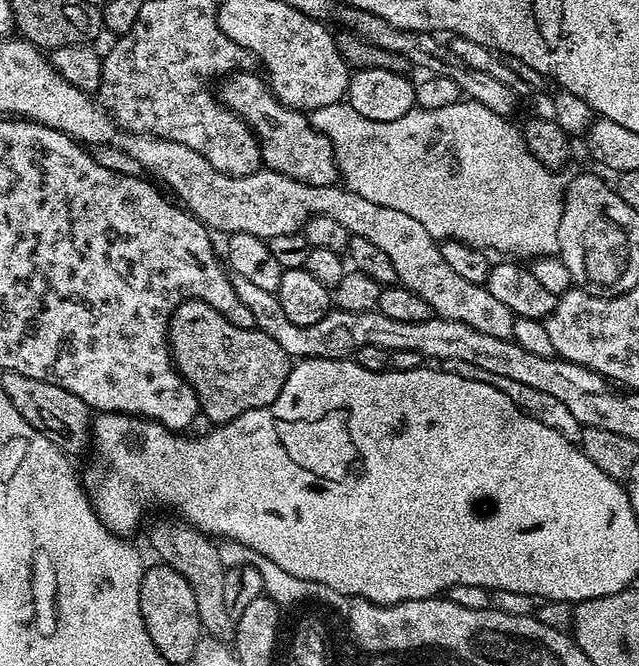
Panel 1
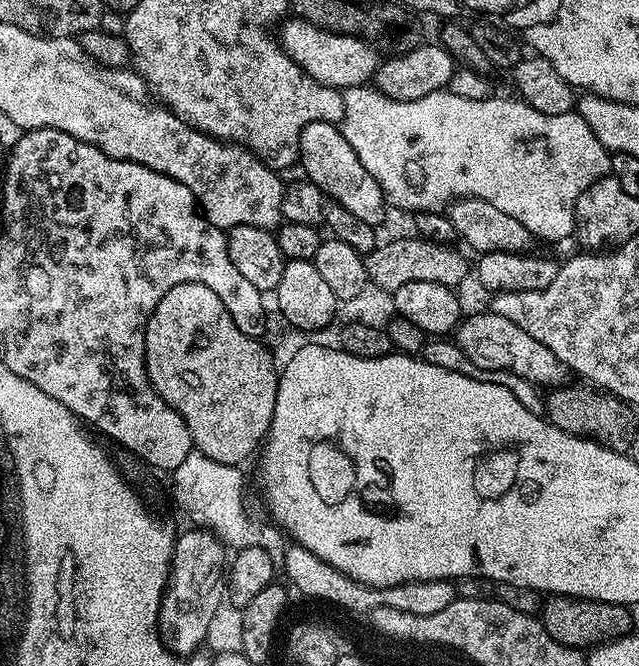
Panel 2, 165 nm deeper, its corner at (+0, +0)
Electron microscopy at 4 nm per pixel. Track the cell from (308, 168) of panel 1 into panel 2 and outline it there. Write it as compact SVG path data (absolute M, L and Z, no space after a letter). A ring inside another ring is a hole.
M310 122L300 135L299 167L304 167L303 175L318 186L325 197L337 200L350 214L362 218L362 222L373 226L380 226L384 220L386 201L382 186L374 182L374 174L362 166L358 154L354 154L354 146L346 142L343 131L330 122Z

